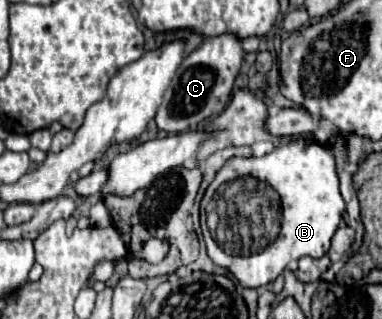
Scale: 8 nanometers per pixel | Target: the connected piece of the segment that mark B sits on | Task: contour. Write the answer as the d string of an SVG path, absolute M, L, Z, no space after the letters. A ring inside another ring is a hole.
M291 140L287 144L279 144L273 152L265 156L249 156L249 158L229 158L223 168L217 172L215 180L209 184L200 205L200 224L206 250L211 260L227 268L245 288L259 288L267 282L273 282L291 260L299 260L301 256L313 256L319 258L327 254L329 242L341 224L341 214L345 210L345 202L339 194L339 178L335 172L335 158L333 152L313 140ZM237 176L255 176L267 184L271 184L277 194L281 196L283 204L283 222L279 236L257 256L227 256L224 250L219 248L217 242L213 242L211 233L206 224L205 206L211 200L213 192L227 180L233 180Z

